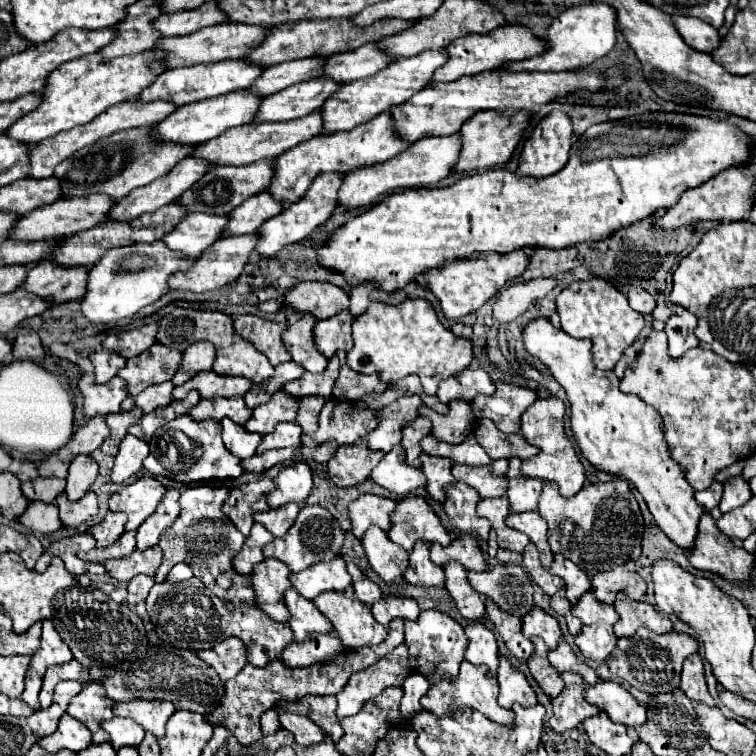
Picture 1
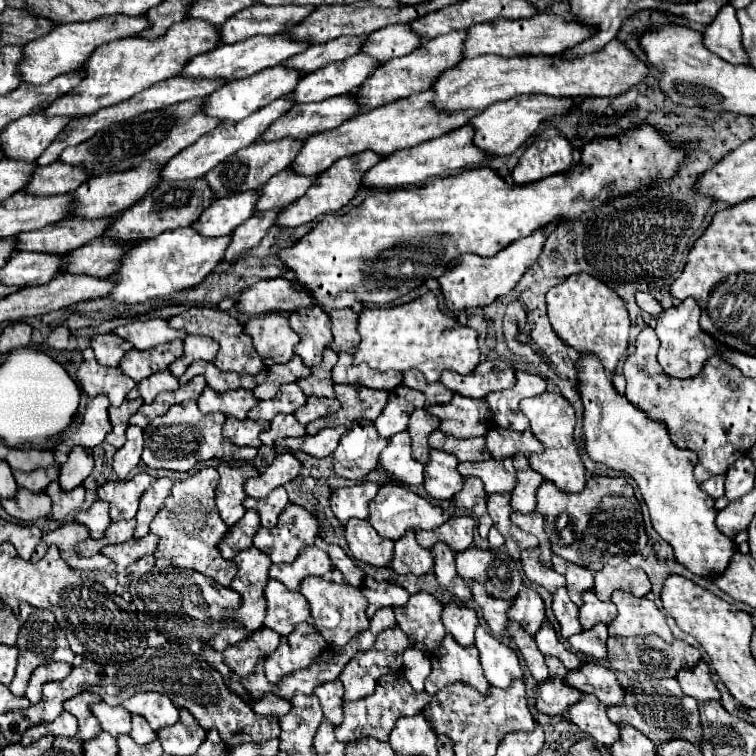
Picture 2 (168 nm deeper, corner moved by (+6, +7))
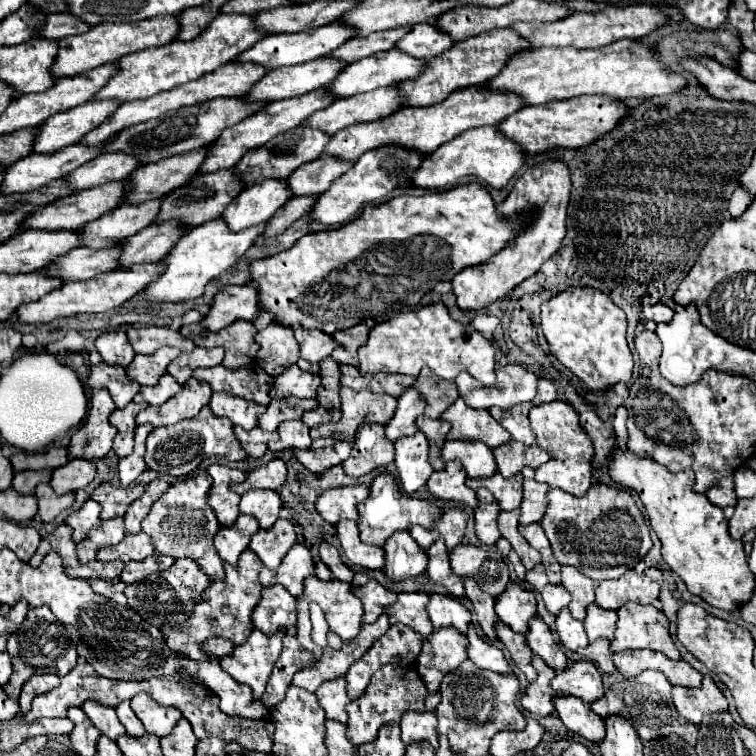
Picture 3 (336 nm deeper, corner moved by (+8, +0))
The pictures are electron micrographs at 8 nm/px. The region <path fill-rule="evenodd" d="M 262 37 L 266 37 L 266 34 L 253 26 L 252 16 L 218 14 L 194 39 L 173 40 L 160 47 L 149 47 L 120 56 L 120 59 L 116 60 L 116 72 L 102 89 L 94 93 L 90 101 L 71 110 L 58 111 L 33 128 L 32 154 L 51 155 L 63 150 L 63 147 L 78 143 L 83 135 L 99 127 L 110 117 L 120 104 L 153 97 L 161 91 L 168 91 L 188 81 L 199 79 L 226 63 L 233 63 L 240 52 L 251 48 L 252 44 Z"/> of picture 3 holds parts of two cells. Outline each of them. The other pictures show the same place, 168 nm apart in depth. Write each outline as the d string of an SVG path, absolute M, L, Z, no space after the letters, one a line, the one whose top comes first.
M218 14L194 39L173 40L160 47L149 47L120 56L120 59L116 60L116 72L102 89L94 93L91 100L95 102L109 100L123 104L153 97L161 91L168 91L188 81L199 79L226 63L233 63L240 52L251 48L252 44L262 37L266 37L266 34L253 26L252 16Z
M87 101L71 110L58 111L33 128L32 154L51 155L74 145L83 135L110 117L119 103Z

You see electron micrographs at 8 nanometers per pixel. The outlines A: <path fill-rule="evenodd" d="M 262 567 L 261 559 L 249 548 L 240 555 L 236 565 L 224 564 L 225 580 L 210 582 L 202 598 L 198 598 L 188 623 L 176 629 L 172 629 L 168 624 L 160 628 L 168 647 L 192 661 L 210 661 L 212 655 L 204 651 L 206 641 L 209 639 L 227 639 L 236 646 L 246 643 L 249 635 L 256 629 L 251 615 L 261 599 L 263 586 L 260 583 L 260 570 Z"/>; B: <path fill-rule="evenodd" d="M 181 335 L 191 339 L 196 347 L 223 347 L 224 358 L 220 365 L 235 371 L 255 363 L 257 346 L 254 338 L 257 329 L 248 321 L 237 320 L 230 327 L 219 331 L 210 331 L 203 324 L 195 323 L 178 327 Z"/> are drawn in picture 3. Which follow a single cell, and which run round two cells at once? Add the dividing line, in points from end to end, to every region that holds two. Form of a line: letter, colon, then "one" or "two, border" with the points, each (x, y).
A: one
B: one

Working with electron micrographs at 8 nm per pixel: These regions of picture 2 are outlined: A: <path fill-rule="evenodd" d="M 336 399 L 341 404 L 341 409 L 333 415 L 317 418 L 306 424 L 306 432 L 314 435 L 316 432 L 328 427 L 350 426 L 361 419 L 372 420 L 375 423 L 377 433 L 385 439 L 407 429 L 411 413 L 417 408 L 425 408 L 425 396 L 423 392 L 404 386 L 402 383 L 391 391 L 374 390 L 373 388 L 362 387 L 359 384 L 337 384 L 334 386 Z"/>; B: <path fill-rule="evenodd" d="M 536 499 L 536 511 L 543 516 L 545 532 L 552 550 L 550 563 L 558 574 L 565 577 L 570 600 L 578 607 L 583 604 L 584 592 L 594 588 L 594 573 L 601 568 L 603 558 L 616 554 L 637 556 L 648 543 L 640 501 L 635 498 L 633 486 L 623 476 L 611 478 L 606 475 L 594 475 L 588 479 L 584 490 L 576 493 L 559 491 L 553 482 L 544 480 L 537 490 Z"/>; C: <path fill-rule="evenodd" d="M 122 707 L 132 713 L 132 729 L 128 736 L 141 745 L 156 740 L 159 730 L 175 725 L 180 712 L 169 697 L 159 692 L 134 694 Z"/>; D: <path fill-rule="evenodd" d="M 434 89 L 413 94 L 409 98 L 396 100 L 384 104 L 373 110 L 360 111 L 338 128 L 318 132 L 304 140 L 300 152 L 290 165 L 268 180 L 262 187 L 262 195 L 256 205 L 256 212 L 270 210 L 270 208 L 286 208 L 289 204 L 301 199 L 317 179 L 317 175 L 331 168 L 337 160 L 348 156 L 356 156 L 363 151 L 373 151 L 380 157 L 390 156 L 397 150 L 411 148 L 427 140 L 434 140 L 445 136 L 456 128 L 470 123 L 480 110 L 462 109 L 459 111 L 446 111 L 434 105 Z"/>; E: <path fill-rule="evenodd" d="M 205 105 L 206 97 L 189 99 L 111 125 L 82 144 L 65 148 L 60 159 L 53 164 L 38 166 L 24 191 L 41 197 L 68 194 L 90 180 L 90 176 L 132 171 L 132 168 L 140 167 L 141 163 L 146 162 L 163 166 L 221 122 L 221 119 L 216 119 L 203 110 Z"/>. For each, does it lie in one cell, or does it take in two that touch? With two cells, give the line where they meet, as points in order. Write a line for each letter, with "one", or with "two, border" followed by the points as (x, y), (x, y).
A: two, border (390, 391), (388, 401), (380, 414), (373, 420)
B: two, border (552, 555), (558, 555), (570, 562), (587, 567), (593, 573)
C: two, border (132, 715), (140, 715), (156, 733)
D: two, border (289, 168), (298, 174), (316, 175)
E: two, border (59, 159), (63, 162), (80, 166), (89, 176)

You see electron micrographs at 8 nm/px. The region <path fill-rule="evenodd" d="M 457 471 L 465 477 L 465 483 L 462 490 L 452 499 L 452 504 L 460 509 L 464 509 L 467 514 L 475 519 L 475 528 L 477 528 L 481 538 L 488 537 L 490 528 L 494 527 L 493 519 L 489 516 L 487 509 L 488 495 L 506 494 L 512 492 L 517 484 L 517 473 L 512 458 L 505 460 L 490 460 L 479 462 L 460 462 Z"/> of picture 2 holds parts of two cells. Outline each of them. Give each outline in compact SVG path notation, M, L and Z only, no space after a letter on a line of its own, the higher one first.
M512 458L479 462L460 462L457 471L465 479L477 477L482 480L487 495L512 492L517 484L517 473Z
M477 477L466 478L462 490L452 499L453 505L474 517L475 528L483 539L487 539L490 528L494 527L493 519L488 513L487 501L488 495L484 484Z

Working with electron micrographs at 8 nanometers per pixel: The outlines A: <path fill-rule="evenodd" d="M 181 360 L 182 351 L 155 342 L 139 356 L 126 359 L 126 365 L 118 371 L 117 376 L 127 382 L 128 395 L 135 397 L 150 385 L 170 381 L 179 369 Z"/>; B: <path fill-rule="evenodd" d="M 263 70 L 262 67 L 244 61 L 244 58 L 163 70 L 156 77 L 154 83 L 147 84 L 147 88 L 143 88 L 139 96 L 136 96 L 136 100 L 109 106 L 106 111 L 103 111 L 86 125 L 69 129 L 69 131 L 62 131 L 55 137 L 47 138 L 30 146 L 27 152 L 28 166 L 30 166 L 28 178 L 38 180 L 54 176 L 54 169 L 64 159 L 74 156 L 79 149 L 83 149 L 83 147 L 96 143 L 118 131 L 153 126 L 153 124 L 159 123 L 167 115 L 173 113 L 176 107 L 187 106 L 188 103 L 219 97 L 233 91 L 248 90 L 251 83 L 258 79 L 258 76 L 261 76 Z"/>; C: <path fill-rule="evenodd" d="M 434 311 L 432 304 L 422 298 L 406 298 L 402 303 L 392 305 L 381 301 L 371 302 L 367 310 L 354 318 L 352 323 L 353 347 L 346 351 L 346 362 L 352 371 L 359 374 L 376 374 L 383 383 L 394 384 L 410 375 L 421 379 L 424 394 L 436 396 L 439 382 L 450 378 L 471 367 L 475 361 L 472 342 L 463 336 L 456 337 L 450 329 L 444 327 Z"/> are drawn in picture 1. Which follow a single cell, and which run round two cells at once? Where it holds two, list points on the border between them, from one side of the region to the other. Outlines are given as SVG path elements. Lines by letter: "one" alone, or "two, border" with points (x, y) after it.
A: one
B: two, border (135, 100), (139, 102), (167, 100), (175, 108)
C: one

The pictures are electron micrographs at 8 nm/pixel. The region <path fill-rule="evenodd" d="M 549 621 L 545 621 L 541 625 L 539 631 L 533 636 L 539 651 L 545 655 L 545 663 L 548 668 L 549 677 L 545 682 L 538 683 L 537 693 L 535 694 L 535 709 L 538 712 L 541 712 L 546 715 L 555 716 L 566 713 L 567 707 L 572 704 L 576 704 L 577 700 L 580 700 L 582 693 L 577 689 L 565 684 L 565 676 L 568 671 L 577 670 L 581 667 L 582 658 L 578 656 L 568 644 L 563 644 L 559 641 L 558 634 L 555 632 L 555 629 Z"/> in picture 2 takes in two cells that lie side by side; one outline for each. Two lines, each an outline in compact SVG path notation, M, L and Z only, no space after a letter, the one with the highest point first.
M545 621L541 625L539 631L533 636L539 651L542 652L545 657L558 658L565 666L566 670L577 670L581 667L582 658L578 656L568 644L563 644L559 641L558 634L549 621Z
M546 657L545 663L549 677L537 685L534 710L550 716L561 715L566 713L567 707L580 700L582 693L565 684L568 670L558 658Z

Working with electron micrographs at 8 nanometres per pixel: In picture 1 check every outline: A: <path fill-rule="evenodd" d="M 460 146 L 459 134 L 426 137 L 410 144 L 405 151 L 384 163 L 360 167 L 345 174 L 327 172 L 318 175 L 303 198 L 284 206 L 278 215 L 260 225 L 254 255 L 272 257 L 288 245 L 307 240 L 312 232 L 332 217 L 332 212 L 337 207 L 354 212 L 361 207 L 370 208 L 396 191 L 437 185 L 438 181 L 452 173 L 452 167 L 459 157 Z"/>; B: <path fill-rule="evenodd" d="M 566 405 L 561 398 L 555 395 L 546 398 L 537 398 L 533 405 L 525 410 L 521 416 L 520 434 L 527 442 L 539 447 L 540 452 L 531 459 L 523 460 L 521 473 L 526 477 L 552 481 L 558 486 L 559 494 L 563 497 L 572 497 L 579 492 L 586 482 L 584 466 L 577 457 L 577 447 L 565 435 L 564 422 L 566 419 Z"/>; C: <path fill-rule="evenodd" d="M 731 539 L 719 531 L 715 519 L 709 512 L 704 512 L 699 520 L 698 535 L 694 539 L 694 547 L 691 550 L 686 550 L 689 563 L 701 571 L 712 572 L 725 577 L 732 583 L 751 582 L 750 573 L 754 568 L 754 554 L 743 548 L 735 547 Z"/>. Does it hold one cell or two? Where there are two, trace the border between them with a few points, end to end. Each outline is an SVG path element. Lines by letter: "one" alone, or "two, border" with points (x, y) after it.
A: two, border (344, 174), (337, 189), (338, 206)
B: one
C: one

